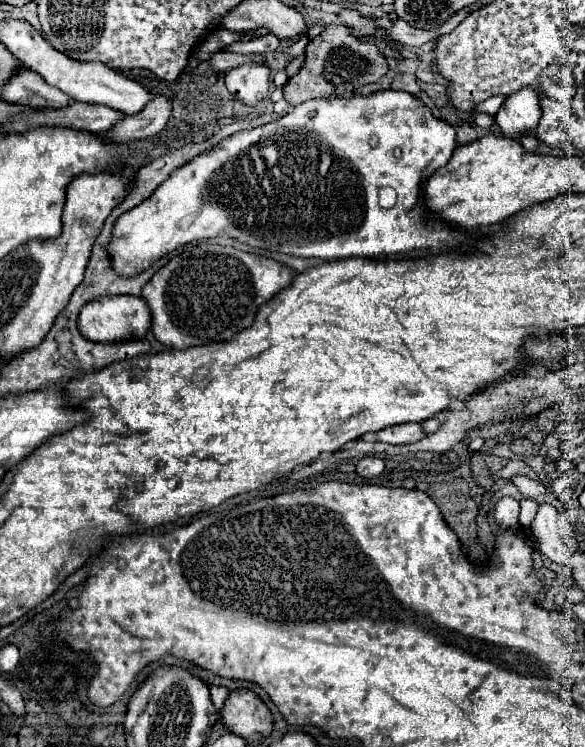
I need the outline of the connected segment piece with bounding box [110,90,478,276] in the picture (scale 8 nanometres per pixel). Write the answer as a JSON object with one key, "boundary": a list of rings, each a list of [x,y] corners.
{"boundary":[[[380,90],[370,96],[302,102],[280,120],[228,136],[176,168],[148,200],[116,220],[110,238],[110,260],[114,260],[114,268],[122,276],[138,276],[178,246],[214,236],[228,236],[252,248],[324,260],[350,256],[384,258],[416,248],[426,248],[434,254],[454,248],[468,252],[478,234],[462,234],[430,218],[420,194],[422,170],[432,162],[432,172],[436,172],[450,160],[456,146],[454,136],[454,128],[448,122],[434,118],[408,92]]]}

